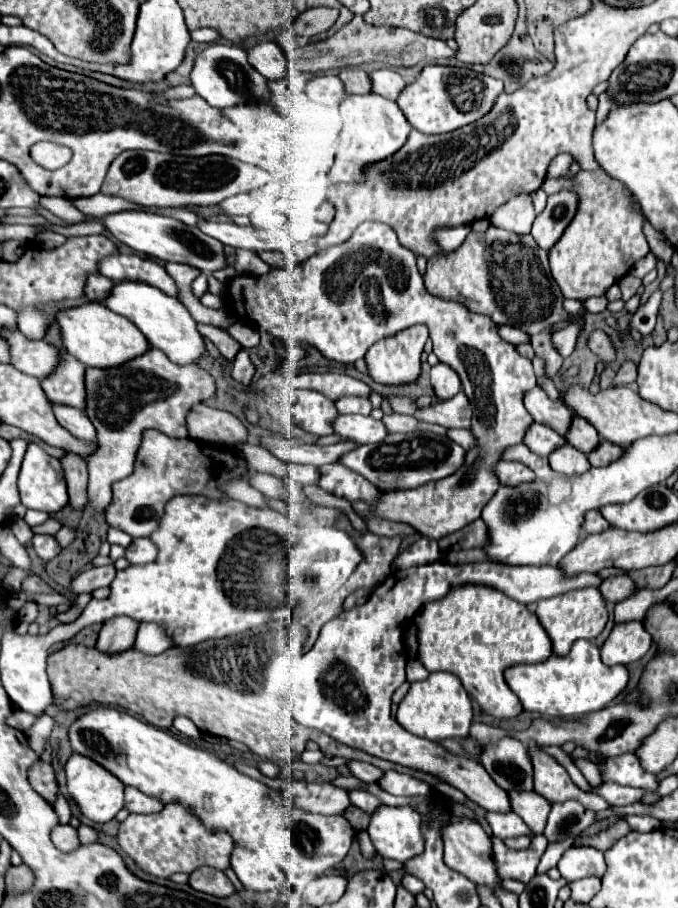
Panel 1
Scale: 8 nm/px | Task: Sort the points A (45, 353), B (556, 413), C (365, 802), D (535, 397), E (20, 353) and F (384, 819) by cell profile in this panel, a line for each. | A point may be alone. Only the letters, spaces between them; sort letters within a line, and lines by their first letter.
A E
B D
C
F

